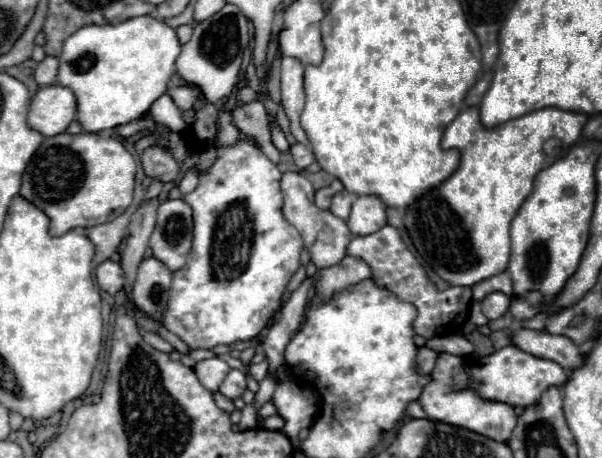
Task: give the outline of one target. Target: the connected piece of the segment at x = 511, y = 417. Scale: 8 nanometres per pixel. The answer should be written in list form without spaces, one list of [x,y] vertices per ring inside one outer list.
[[[441,354],[431,372],[429,384],[425,384],[425,388],[419,396],[419,404],[427,412],[427,418],[431,418],[431,420],[441,420],[441,422],[461,426],[461,428],[473,430],[477,434],[489,436],[491,440],[507,442],[511,438],[513,428],[517,426],[515,408],[505,402],[481,398],[479,392],[471,386],[473,382],[469,380],[471,374],[467,372],[467,362],[475,362],[475,360],[463,360],[461,356]]]

